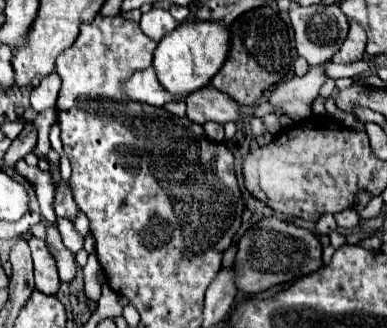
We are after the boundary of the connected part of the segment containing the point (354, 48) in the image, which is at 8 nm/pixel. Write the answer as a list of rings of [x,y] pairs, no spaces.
[[[350,22],[350,32],[348,38],[344,40],[342,48],[336,52],[332,62],[358,62],[364,56],[366,48],[366,32],[358,22]]]

